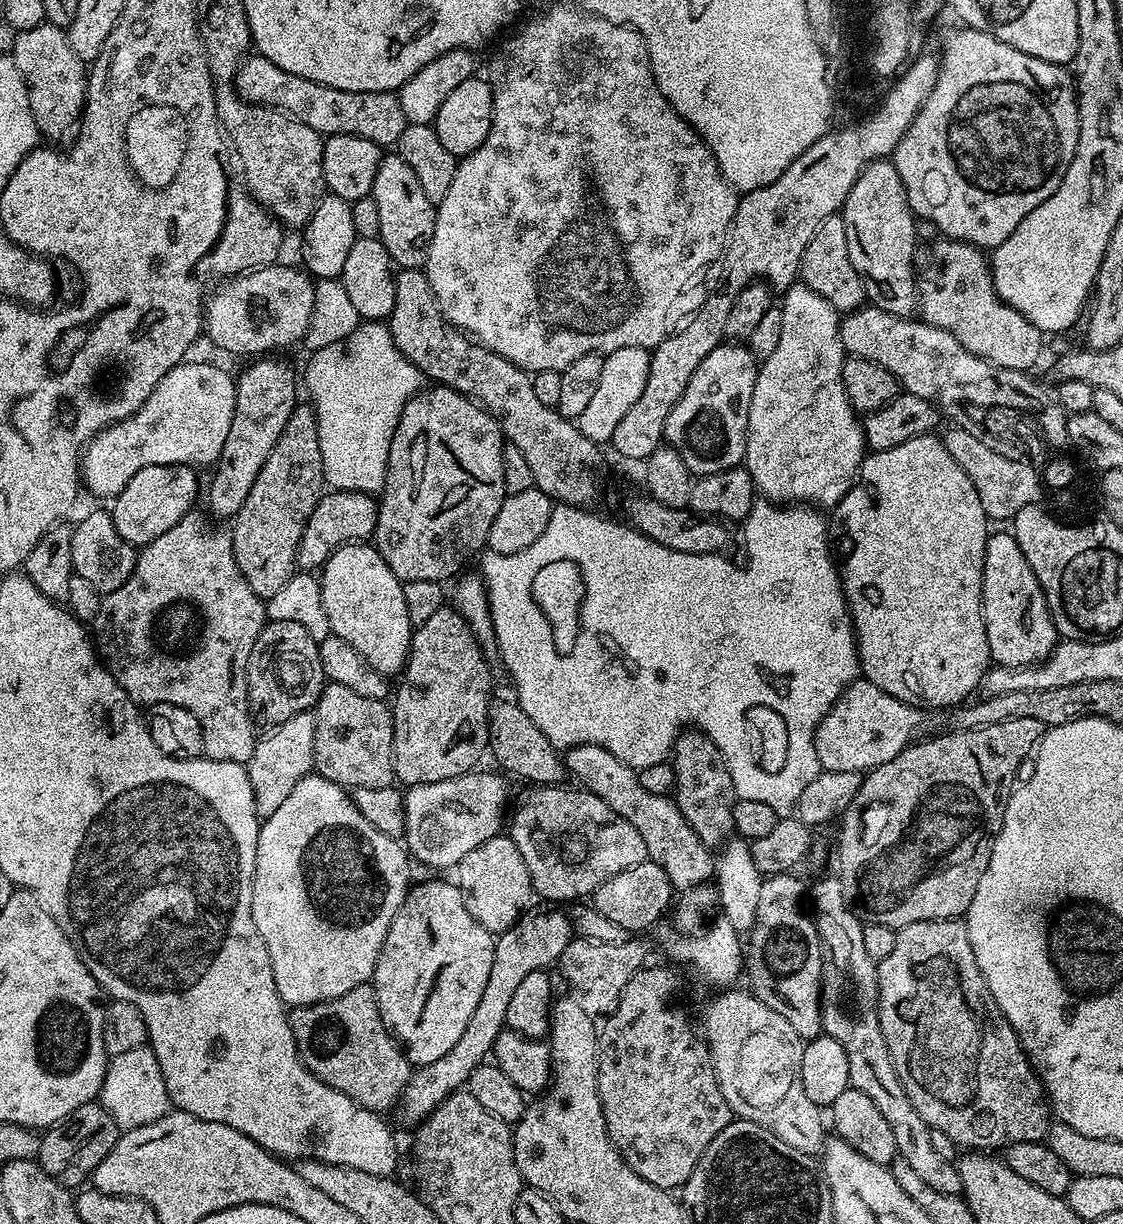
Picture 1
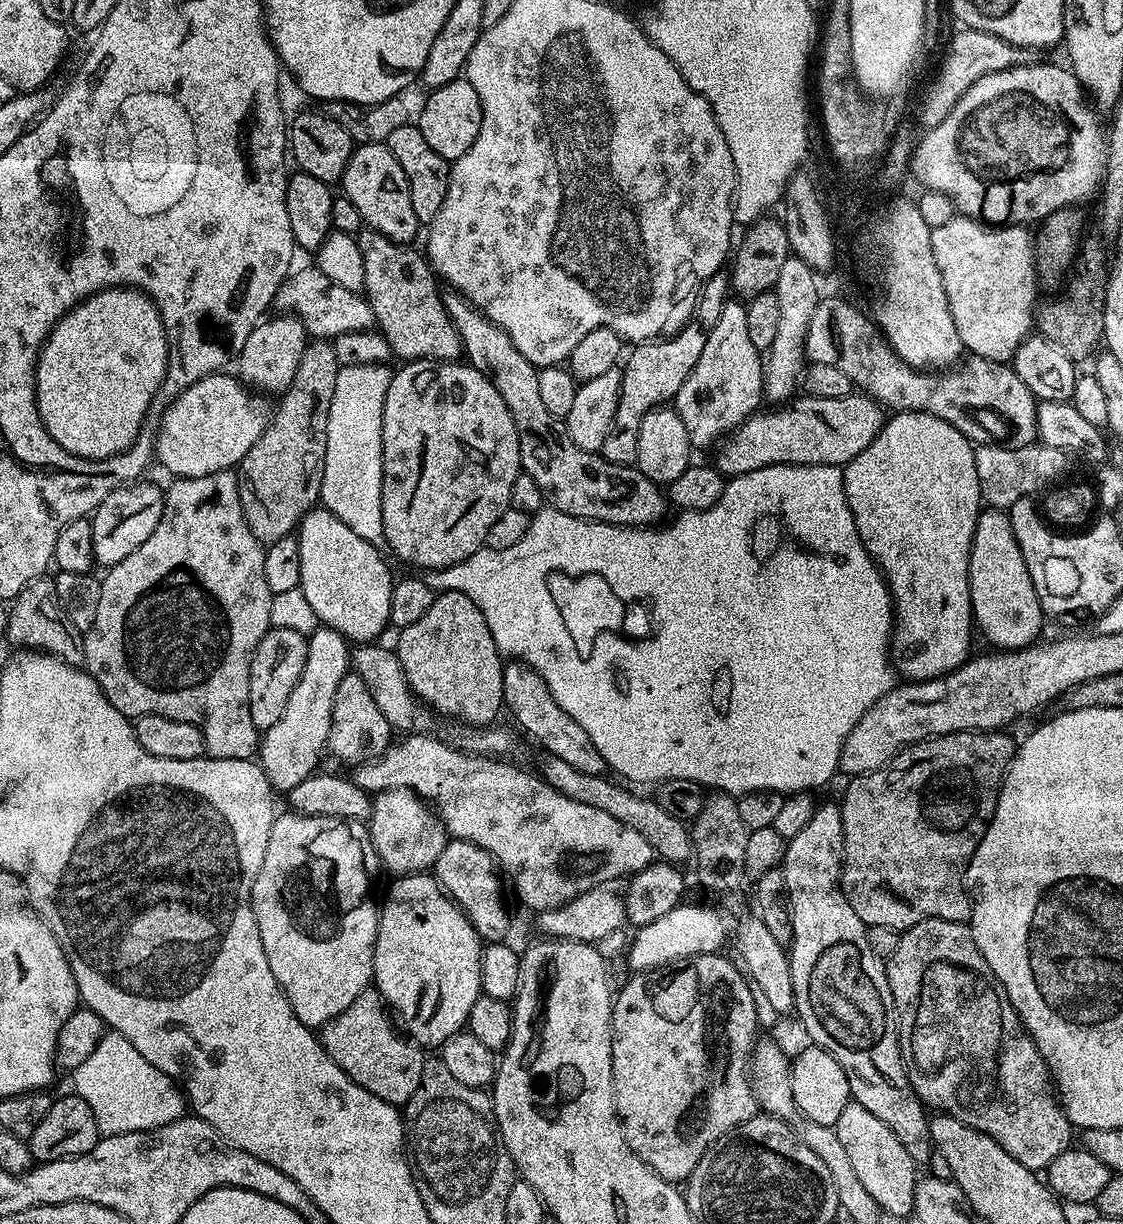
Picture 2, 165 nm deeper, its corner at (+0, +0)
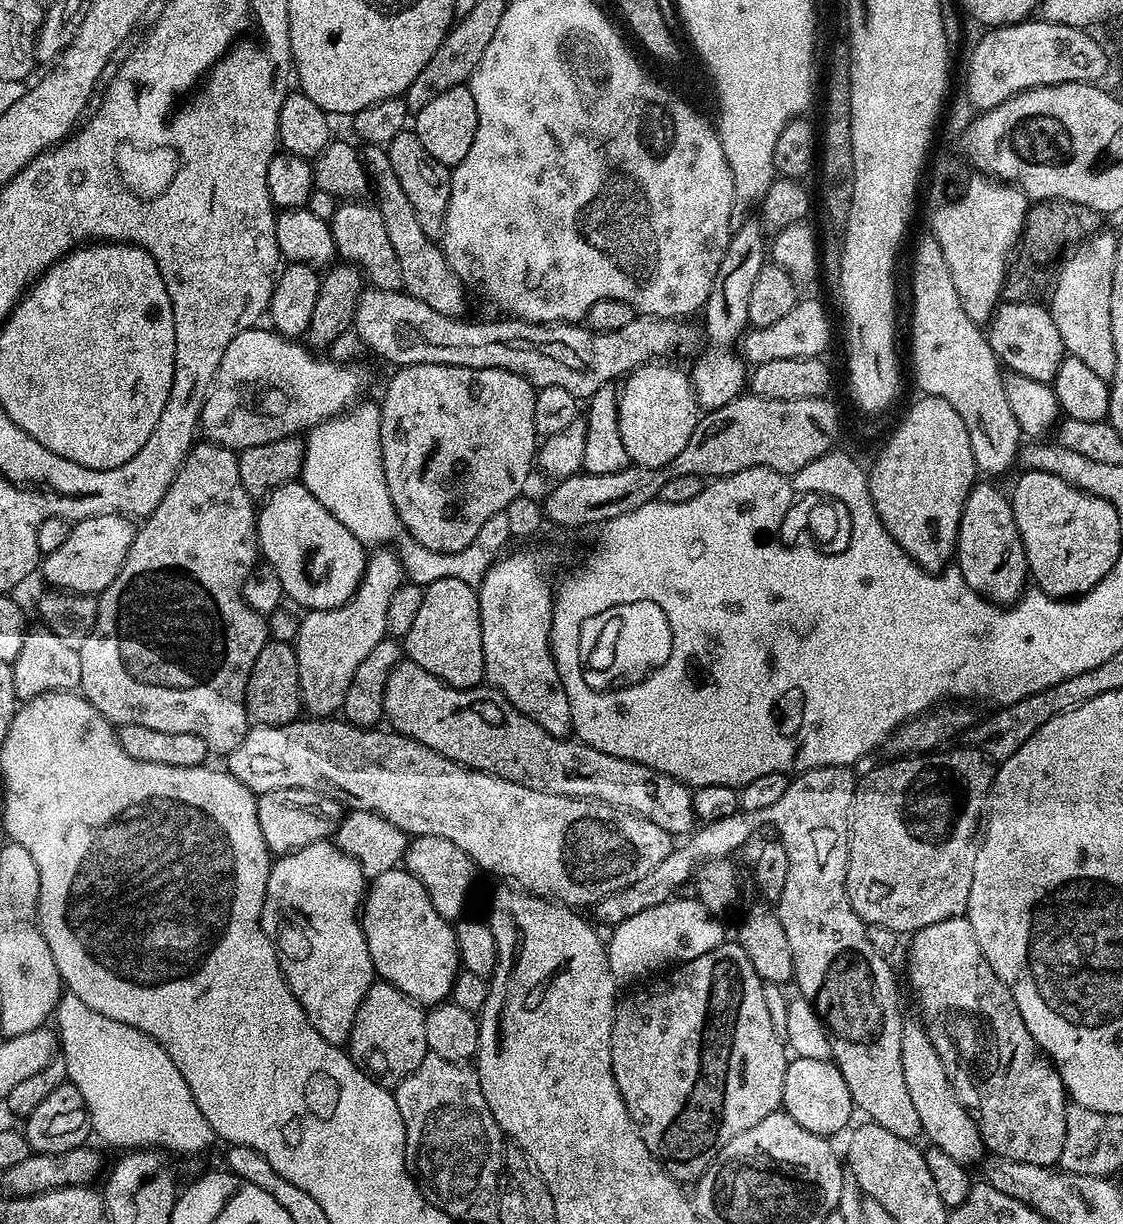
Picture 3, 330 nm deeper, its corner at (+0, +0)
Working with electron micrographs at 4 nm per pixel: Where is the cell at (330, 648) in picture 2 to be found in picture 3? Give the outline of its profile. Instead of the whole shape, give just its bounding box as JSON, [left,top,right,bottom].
[294,550,405,718]

